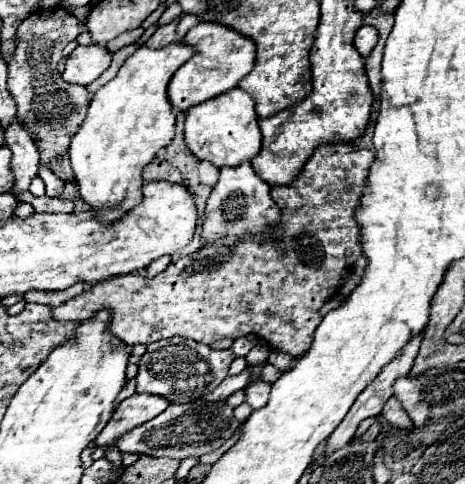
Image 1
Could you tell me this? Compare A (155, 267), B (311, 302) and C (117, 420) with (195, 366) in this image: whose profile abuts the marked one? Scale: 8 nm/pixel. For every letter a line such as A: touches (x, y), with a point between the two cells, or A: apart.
A: apart
B: touches (182, 337)
C: touches (154, 394)

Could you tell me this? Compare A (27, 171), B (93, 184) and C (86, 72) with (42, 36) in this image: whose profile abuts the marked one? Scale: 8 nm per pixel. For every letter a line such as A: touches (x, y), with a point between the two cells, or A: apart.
A: touches (32, 135)
B: touches (78, 126)
C: touches (72, 82)

